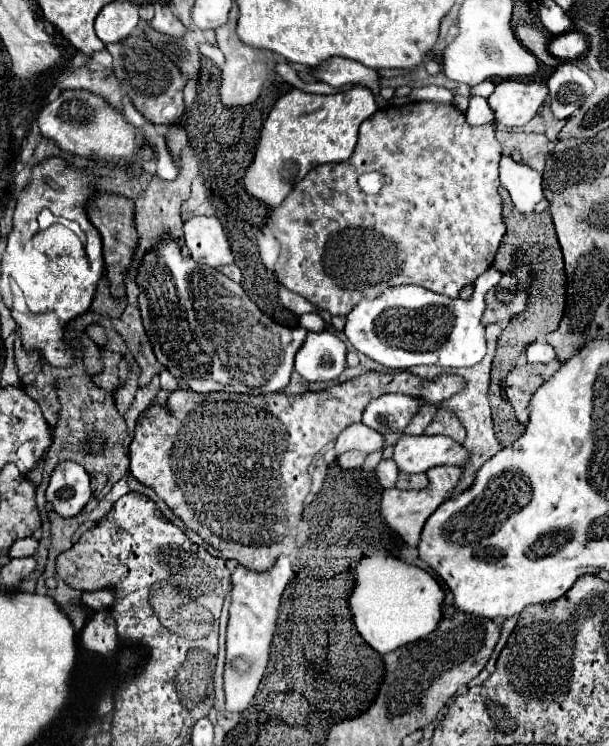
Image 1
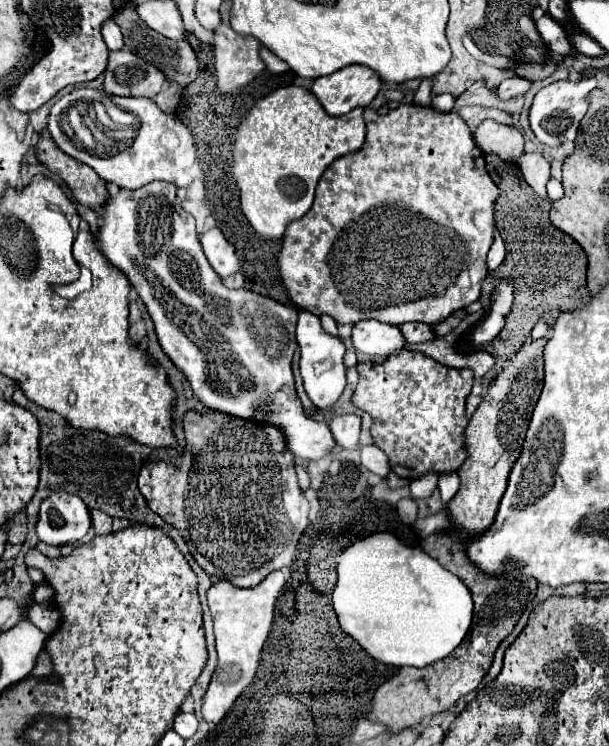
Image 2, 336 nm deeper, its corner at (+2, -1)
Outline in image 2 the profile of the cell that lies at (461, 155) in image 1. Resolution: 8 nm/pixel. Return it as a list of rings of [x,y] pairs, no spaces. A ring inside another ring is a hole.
[[[399,105],[397,109],[389,111],[387,115],[379,115],[375,109],[365,107],[365,125],[367,125],[367,137],[361,149],[355,153],[347,153],[331,163],[331,167],[321,175],[315,201],[311,209],[305,213],[305,217],[289,223],[285,235],[283,235],[283,245],[279,251],[279,275],[281,281],[291,297],[291,301],[313,313],[313,315],[329,315],[337,323],[351,323],[355,325],[357,321],[363,319],[377,319],[383,323],[391,325],[401,325],[409,321],[423,321],[427,325],[437,325],[445,321],[449,315],[453,315],[457,309],[465,309],[473,301],[479,299],[481,283],[487,277],[487,267],[483,271],[469,271],[469,267],[475,261],[485,261],[493,239],[495,239],[495,221],[493,221],[493,205],[499,199],[499,187],[493,183],[493,179],[487,173],[485,167],[485,157],[483,151],[475,145],[473,135],[467,127],[467,123],[455,113],[439,113],[433,107],[423,107],[423,105]]]

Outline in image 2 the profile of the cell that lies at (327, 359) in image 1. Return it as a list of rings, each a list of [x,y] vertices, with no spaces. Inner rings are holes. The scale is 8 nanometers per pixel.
[[[309,311],[299,313],[299,323],[297,323],[297,341],[301,349],[301,377],[305,383],[305,391],[313,405],[317,407],[331,407],[339,395],[343,393],[345,387],[345,365],[343,365],[343,355],[345,355],[345,345],[339,337],[333,337],[323,331],[319,317],[315,317]]]

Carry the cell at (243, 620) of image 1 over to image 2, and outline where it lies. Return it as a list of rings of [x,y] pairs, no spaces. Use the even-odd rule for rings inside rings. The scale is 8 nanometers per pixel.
[[[273,571],[265,581],[261,581],[257,587],[251,589],[239,589],[235,585],[229,585],[227,581],[219,581],[207,591],[207,601],[215,625],[219,665],[203,697],[205,721],[219,723],[225,717],[225,713],[231,709],[235,699],[243,693],[243,689],[253,681],[257,673],[261,649],[273,625],[273,609],[275,609],[277,595],[285,587],[283,579],[285,577],[281,571]]]

